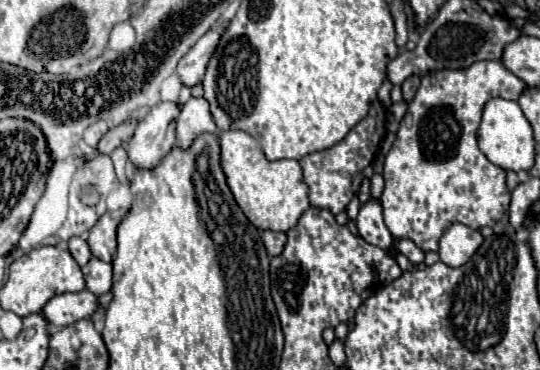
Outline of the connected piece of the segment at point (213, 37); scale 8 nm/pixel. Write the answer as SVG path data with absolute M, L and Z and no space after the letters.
M223 28L221 30L215 30L215 32L207 32L205 36L199 38L199 42L189 50L187 56L183 56L179 60L179 66L177 66L177 74L179 74L179 80L181 84L185 86L197 86L201 84L203 76L205 76L205 68L207 68L207 62L217 46L217 40L221 36Z

